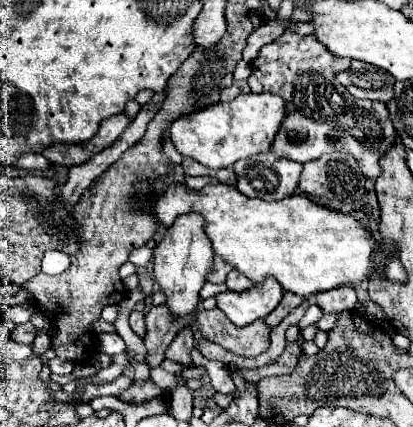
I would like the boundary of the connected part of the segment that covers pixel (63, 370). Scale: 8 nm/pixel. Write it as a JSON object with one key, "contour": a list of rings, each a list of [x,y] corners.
{"contour":[[[58,357],[50,359],[48,361],[48,367],[50,367],[50,373],[54,373],[54,375],[70,375],[74,371],[74,365],[72,363],[66,363],[66,361],[58,359]]]}

